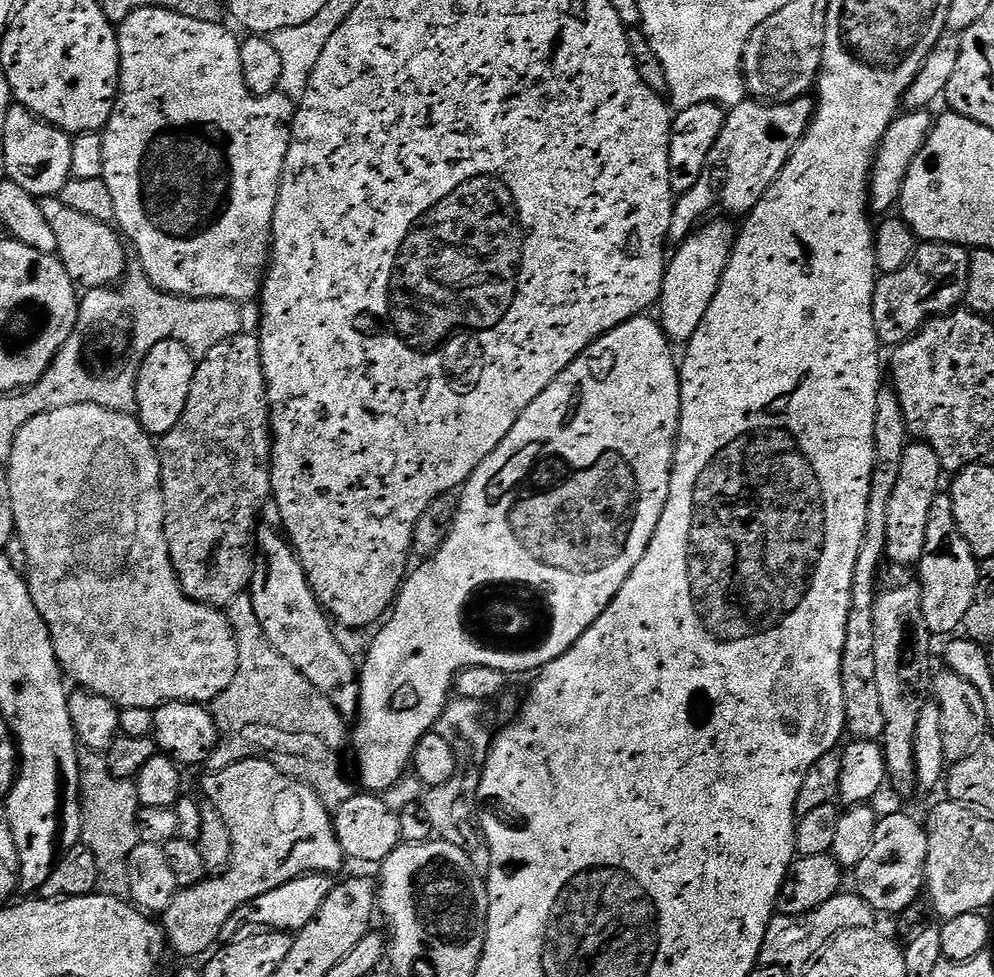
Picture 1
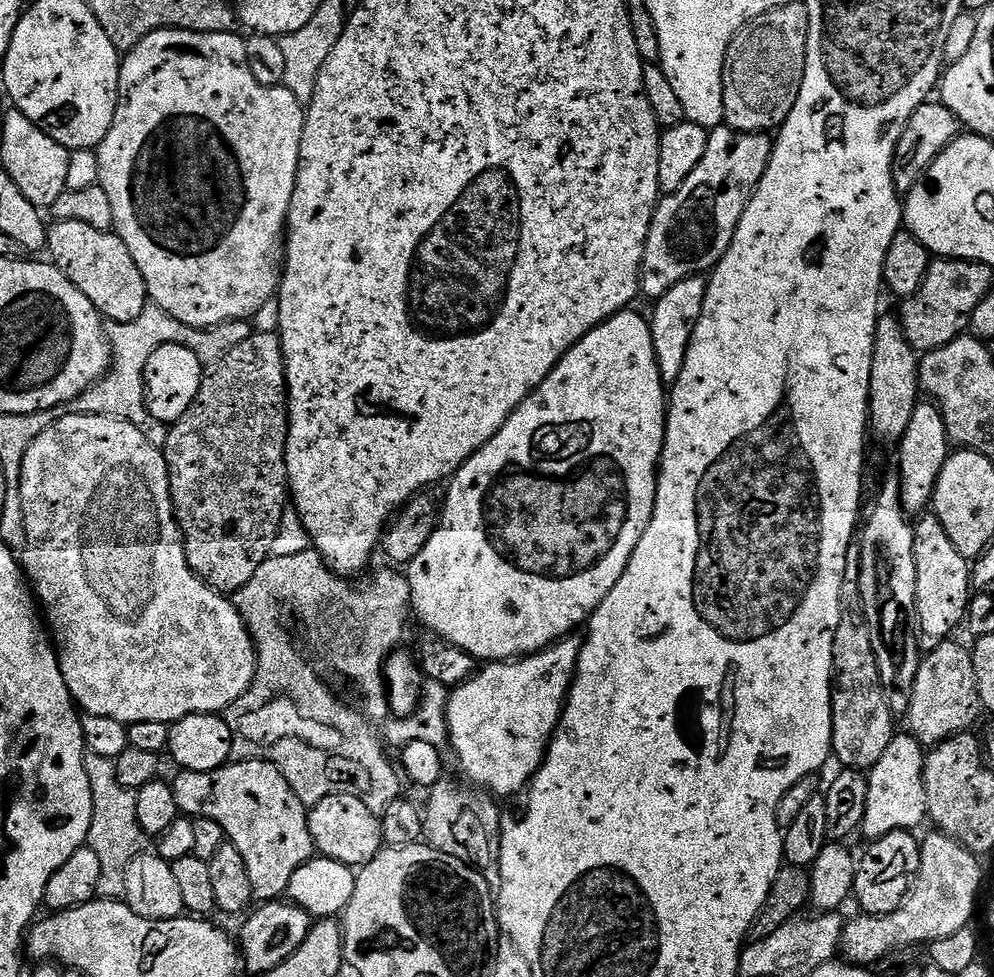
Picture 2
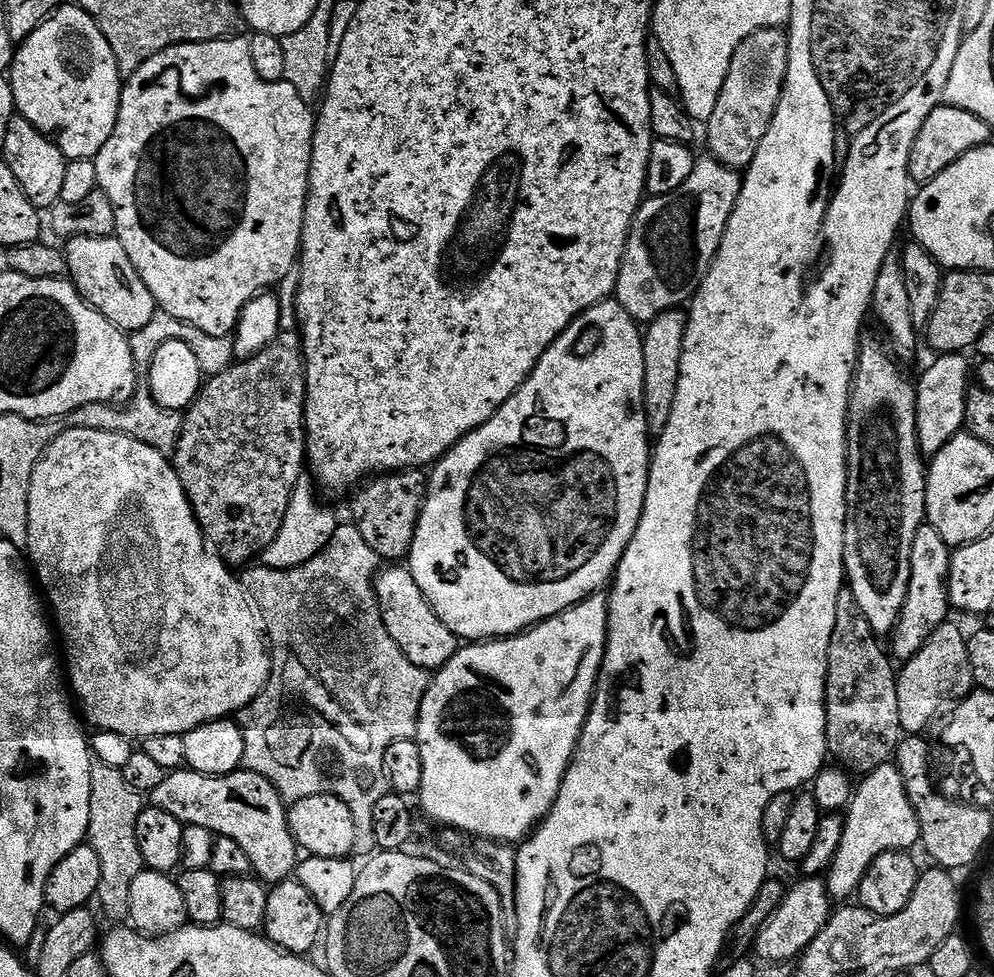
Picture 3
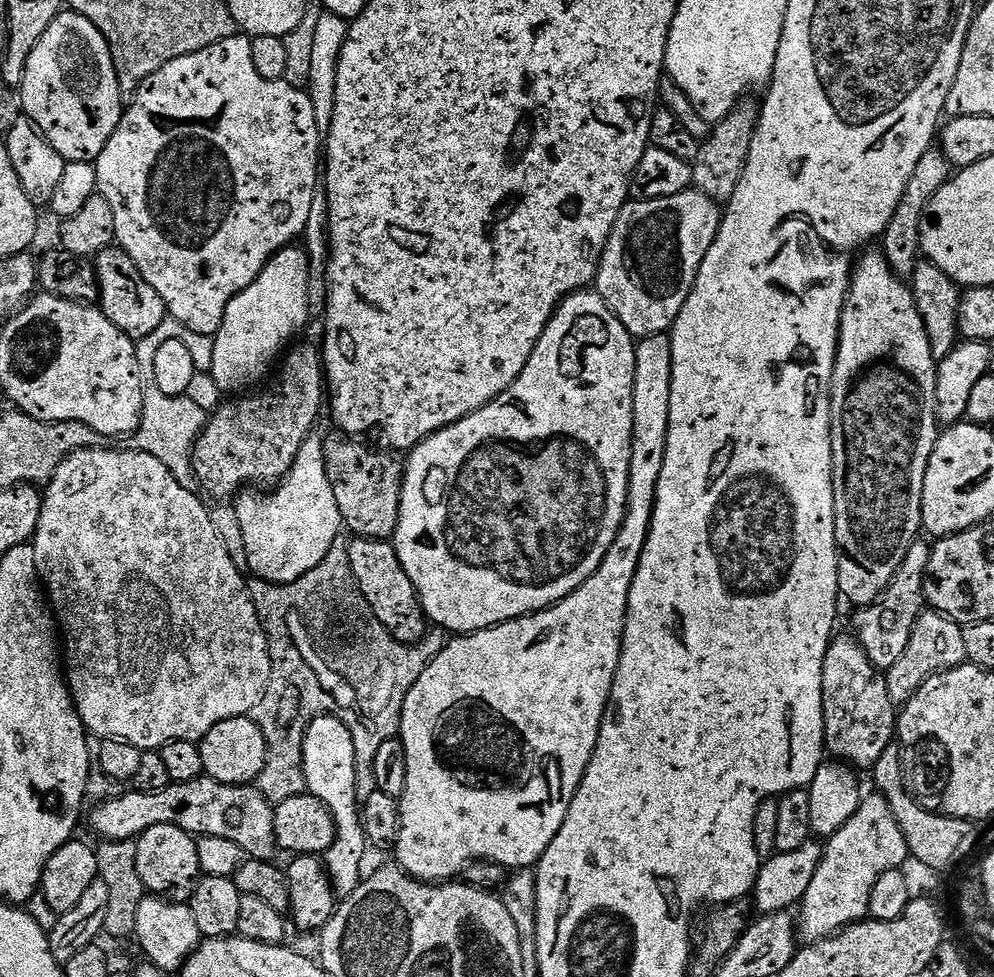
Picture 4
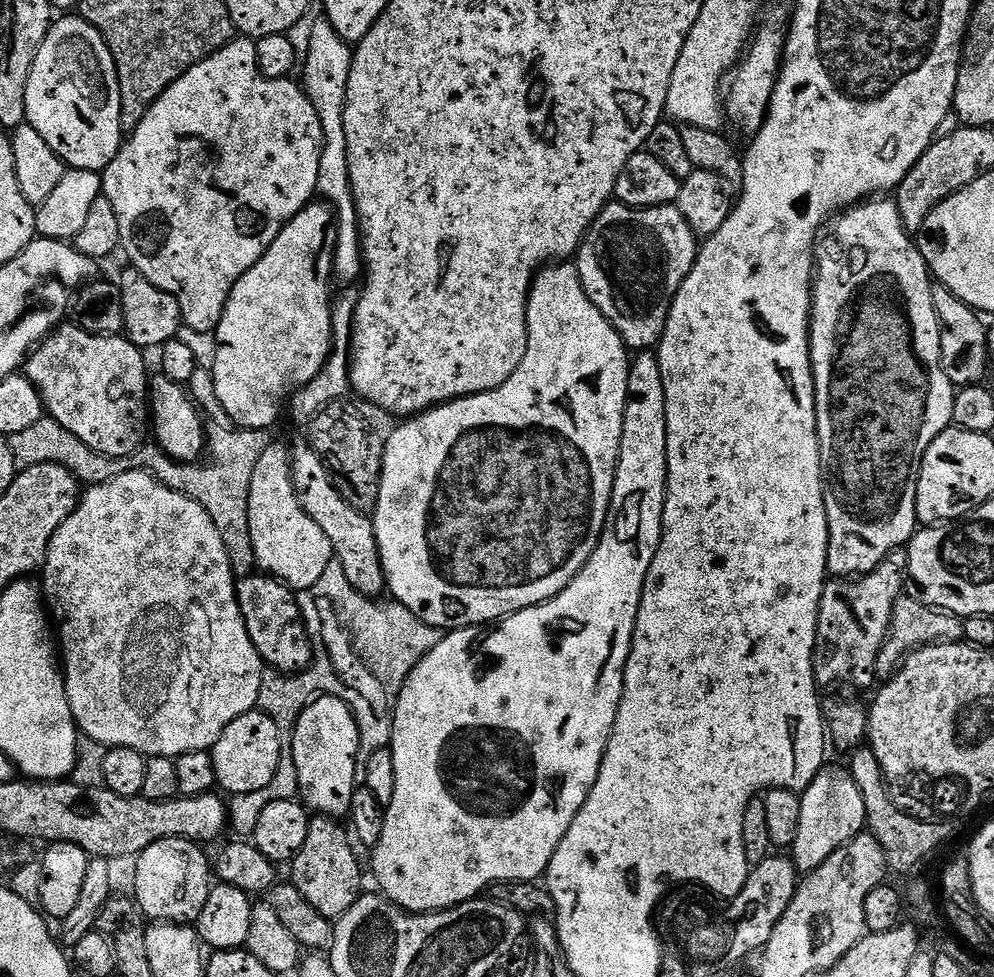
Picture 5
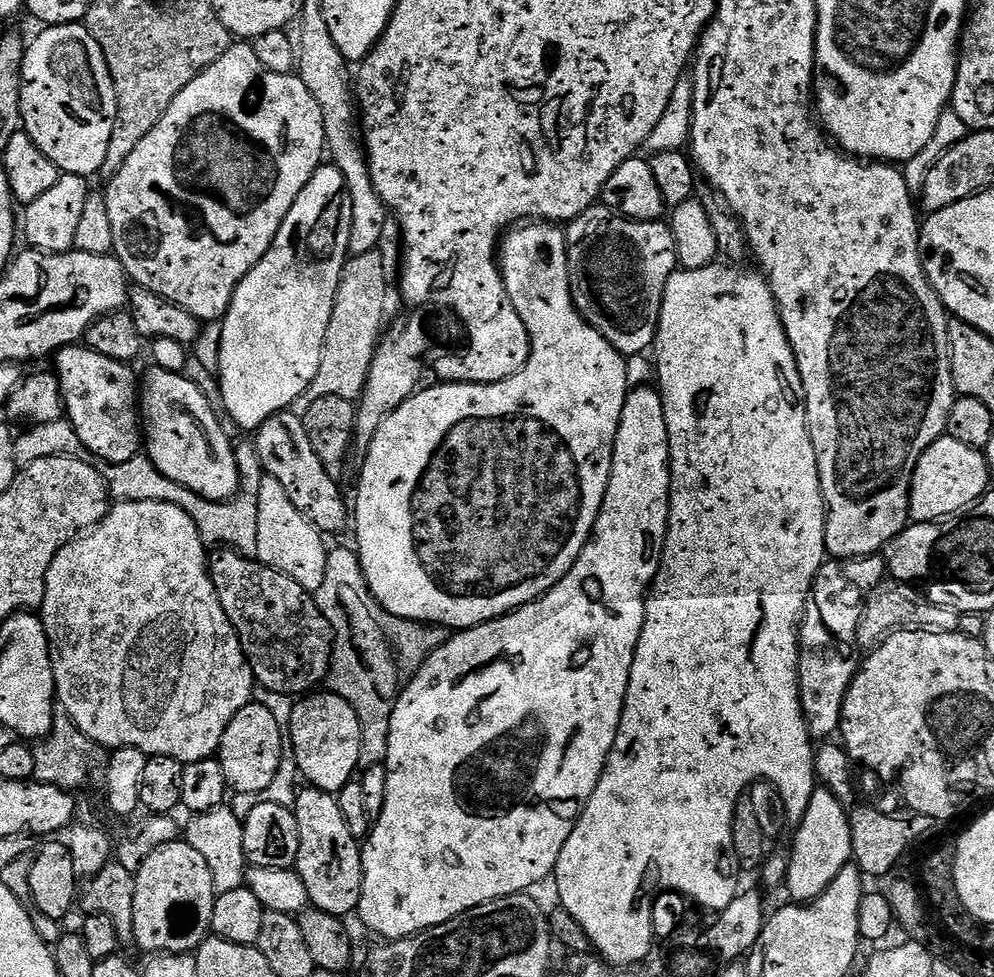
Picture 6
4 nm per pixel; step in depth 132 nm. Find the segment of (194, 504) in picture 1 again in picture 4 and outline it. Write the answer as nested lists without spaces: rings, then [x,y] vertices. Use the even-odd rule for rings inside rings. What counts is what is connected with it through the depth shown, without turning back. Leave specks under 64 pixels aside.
[[[299,344],[287,349],[280,373],[278,373],[278,368],[275,375],[263,387],[259,390],[249,391],[247,394],[237,395],[235,398],[229,399],[232,400],[229,404],[221,403],[219,408],[209,415],[208,425],[196,439],[196,445],[192,451],[192,465],[197,485],[201,489],[204,487],[210,495],[232,498],[249,486],[279,485],[294,466],[303,442],[317,427],[315,424],[316,419],[320,416],[320,407],[323,404],[325,407],[326,404],[324,357],[317,345],[315,348],[312,344]]]

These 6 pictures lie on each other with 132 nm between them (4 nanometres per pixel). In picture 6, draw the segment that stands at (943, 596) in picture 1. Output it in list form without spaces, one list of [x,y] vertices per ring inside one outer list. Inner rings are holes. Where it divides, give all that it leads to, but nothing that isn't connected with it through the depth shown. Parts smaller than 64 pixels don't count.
[[[879,555],[860,556],[857,560],[829,559],[816,575],[804,610],[804,620],[800,624],[800,661],[798,662],[798,686],[802,714],[806,718],[808,732],[813,741],[828,742],[839,733],[842,706],[850,686],[858,671],[858,626],[860,615],[864,613],[864,602],[869,592],[886,579],[886,565]]]

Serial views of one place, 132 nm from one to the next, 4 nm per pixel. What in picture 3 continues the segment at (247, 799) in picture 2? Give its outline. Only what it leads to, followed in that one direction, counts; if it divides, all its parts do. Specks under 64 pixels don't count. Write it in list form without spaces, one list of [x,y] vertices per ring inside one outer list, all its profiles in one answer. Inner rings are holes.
[[[177,770],[167,773],[158,786],[150,793],[151,807],[174,814],[182,825],[207,824],[217,836],[229,836],[246,850],[252,872],[265,885],[279,884],[295,873],[298,863],[298,845],[288,825],[288,808],[281,800],[272,781],[262,774],[241,770],[228,776],[207,776],[191,770]]]

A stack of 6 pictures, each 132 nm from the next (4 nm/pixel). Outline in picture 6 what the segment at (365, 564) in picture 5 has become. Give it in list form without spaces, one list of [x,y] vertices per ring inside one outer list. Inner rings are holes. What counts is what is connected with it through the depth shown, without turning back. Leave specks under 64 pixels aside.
[[[279,412],[269,418],[254,433],[254,447],[262,462],[265,473],[282,484],[294,506],[321,533],[340,532],[350,524],[350,504],[344,501],[335,479],[326,474],[322,462],[314,452],[314,446],[307,437],[302,419],[293,412]],[[256,439],[256,440],[255,440]]]

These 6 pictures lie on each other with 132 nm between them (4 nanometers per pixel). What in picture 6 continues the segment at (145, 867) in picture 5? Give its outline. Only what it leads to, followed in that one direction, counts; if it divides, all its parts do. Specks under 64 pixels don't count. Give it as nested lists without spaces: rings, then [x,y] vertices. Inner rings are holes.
[[[183,838],[165,839],[162,846],[158,846],[158,850],[154,850],[154,854],[150,854],[150,858],[146,858],[146,862],[142,862],[142,866],[134,873],[136,878],[136,893],[134,894],[134,944],[137,944],[142,951],[147,954],[161,953],[195,953],[196,949],[208,939],[212,923],[214,922],[214,902],[217,895],[214,890],[214,878],[210,878],[210,866],[206,866],[206,858],[202,858],[202,854],[198,854],[198,850],[194,850],[194,846],[190,846],[187,840]]]

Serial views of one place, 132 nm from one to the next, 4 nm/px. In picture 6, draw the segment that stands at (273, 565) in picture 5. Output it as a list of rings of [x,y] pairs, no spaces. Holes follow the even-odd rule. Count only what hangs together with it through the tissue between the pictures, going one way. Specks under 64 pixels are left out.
[[[265,475],[262,480],[258,496],[258,556],[260,563],[268,568],[276,569],[280,573],[293,578],[303,589],[315,594],[325,581],[326,558],[328,557],[328,546],[323,542],[323,535],[319,529],[301,514],[301,512],[290,501],[289,495],[283,489],[282,484],[273,476]]]

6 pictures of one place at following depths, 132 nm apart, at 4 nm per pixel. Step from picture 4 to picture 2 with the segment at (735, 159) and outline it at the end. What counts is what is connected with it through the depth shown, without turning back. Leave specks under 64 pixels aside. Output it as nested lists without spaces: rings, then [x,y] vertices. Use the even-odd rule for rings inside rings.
[[[790,2],[754,18],[730,42],[724,56],[724,124],[727,127],[735,132],[768,134],[786,122],[798,102],[798,90],[802,90],[809,34],[807,3]]]

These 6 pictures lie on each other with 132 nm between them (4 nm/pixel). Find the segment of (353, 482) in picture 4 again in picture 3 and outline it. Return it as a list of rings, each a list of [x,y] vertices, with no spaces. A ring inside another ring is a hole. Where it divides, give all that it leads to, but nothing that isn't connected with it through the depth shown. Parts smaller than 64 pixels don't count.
[[[401,469],[377,475],[353,493],[351,521],[381,561],[400,562],[409,557],[427,496],[428,477],[423,469]]]

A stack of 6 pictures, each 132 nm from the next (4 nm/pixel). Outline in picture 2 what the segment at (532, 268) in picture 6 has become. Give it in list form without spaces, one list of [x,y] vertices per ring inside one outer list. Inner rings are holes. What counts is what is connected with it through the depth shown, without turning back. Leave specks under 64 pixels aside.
[[[625,310],[611,316],[610,319],[604,320],[594,330],[590,330],[590,334],[586,334],[581,338],[571,350],[558,362],[558,366],[550,375],[544,379],[541,384],[535,388],[523,402],[516,407],[514,414],[510,414],[510,418],[506,422],[506,426],[502,426],[502,430],[498,430],[498,434],[494,438],[490,438],[490,442],[486,442],[486,446],[482,446],[482,450],[478,450],[471,456],[466,463],[456,471],[455,476],[451,477],[450,483],[447,485],[448,497],[442,500],[442,511],[439,513],[439,524],[433,531],[433,536],[426,546],[423,546],[422,552],[418,554],[411,564],[407,565],[406,575],[410,582],[410,590],[412,591],[412,607],[411,611],[425,624],[427,631],[431,635],[439,636],[448,644],[458,646],[462,651],[468,653],[469,656],[480,662],[511,662],[517,658],[530,656],[534,652],[540,652],[544,648],[548,648],[551,644],[555,644],[558,640],[563,640],[565,636],[575,633],[576,627],[583,625],[585,621],[591,617],[592,613],[606,598],[606,594],[610,594],[610,590],[614,590],[614,586],[618,586],[618,578],[622,578],[622,574],[626,570],[626,566],[630,562],[630,558],[634,554],[634,550],[638,546],[638,542],[642,538],[642,534],[646,534],[646,526],[650,526],[652,515],[654,514],[654,506],[656,505],[656,478],[660,466],[660,458],[664,454],[664,427],[668,424],[668,400],[666,399],[666,385],[662,374],[658,370],[658,358],[654,354],[654,338],[652,337],[652,325],[647,319],[644,320],[638,313],[633,310]]]

